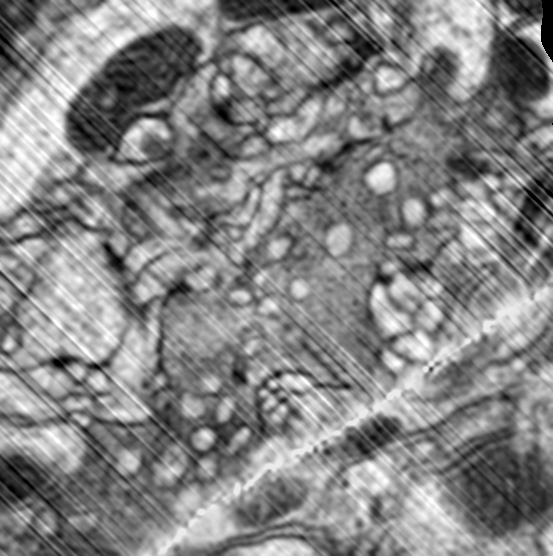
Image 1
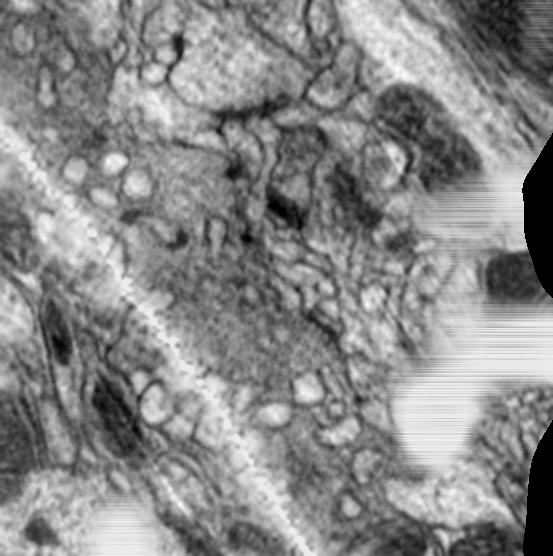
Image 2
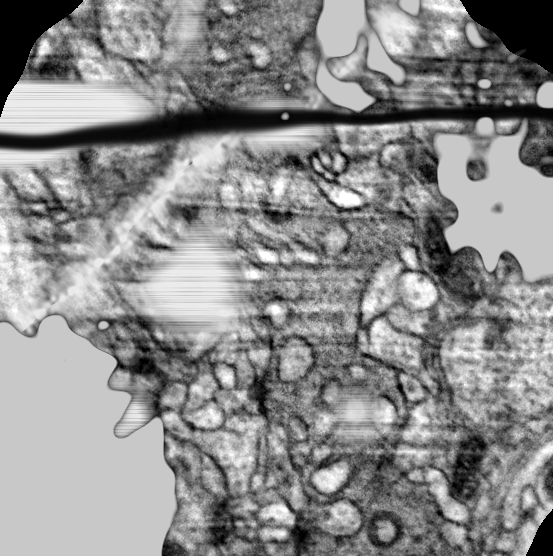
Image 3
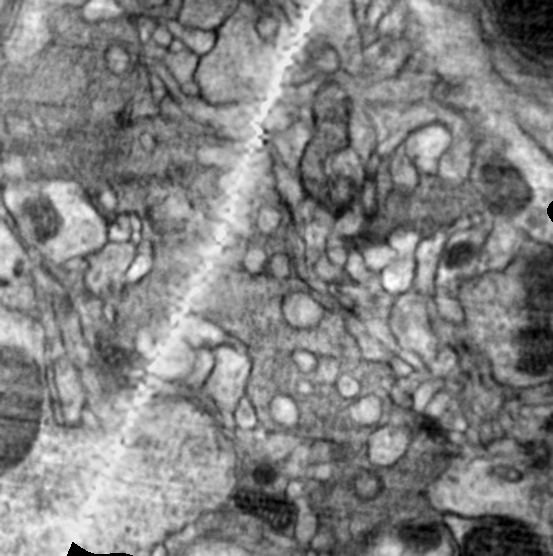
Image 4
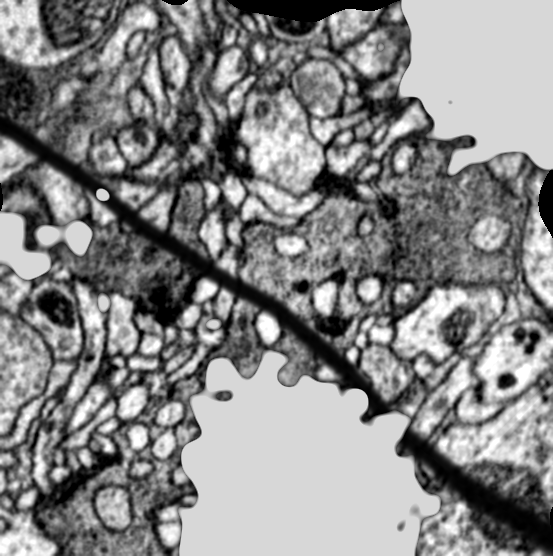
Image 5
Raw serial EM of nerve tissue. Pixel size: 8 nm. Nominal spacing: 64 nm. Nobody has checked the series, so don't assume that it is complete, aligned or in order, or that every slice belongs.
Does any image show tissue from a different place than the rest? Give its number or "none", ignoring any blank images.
none

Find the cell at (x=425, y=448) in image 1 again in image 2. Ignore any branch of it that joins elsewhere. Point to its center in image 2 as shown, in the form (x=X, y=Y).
(x=27, y=353)

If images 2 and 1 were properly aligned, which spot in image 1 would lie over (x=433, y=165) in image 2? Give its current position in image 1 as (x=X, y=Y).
(x=142, y=91)

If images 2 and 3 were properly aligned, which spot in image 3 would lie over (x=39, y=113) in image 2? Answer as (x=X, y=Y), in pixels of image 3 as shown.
(x=277, y=57)

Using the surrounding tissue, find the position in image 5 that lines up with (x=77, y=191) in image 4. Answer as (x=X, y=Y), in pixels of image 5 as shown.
(x=429, y=294)

